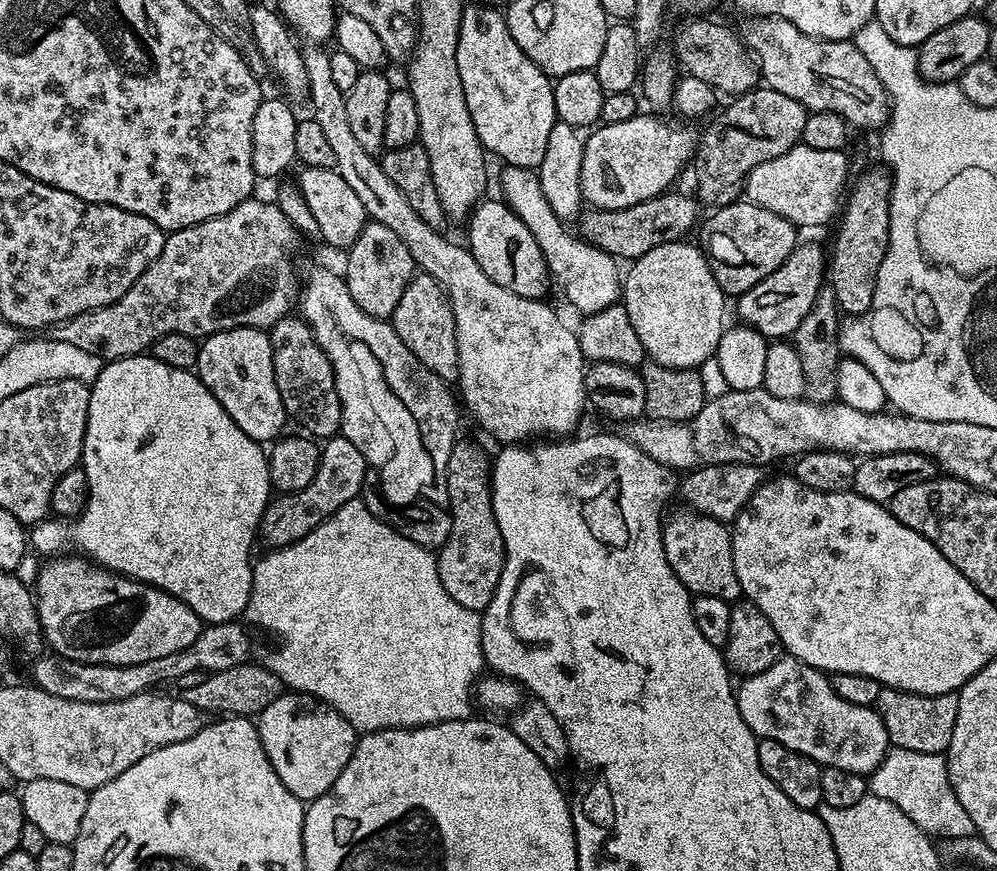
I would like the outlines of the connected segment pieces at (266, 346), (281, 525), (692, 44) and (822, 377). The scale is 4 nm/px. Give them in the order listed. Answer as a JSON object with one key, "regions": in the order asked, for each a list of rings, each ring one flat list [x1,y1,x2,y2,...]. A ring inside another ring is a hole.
{"regions":[[[231,328,203,337,199,345,194,371,206,390,218,398,222,410,234,418,251,440,275,441,285,431,284,420,289,415,282,406,282,394,278,394,278,382,274,378,271,335,263,328]],[[337,434,323,441,320,449,320,461,314,478,310,478,310,486,297,492,286,492,269,499,266,510,260,519,258,533,261,541,268,543,269,549,284,548,288,544,298,542,310,534,326,518,330,518,346,502,357,499,363,493,364,479,370,471,368,460,343,434]],[[688,18,680,28,676,36,676,48,674,55,679,67,687,75,694,78,702,78,717,93,732,92,739,94,750,92,758,84,758,69,751,52,744,47,743,40,735,31,732,32,724,24,715,24,712,20,696,20,700,18]],[[825,286,820,289,818,298,814,298,814,306,810,306,806,318,798,322,790,337,790,342,798,350,798,358,802,358,802,376,806,378,805,400,813,400,816,404,831,404,836,400,838,366,842,359,841,327,840,305,836,303,834,290,830,286]]]}

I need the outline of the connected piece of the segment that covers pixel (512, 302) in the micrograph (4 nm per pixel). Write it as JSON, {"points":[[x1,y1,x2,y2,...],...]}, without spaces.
{"points":[[320,46,303,49,311,119,322,126,334,149,336,173,346,178,369,217,394,230,394,234,406,242,406,250,410,250,417,269,444,285,454,310,460,363,458,396,463,407,468,407,473,418,504,446,520,446,537,438,564,438,575,433,580,415,586,409,586,361,576,332,560,321,559,314,548,302,522,298,498,286,498,282,490,282,463,243,447,240,443,231,422,222,414,206,406,202,406,194,386,178,379,159,366,154,354,138,346,118,345,93,334,86,330,55,324,50]]}

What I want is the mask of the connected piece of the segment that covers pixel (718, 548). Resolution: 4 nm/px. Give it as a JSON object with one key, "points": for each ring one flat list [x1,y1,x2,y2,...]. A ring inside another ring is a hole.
{"points":[[683,510,676,512,672,517,667,517,662,528,662,539,666,550,666,562,670,562,670,570,678,574,678,578,686,585,689,592,696,596,709,596,710,598,722,598,729,602,741,599,738,574,734,574,734,554,732,553,732,534,729,525,723,520,715,520,709,516,703,516,701,512]]}

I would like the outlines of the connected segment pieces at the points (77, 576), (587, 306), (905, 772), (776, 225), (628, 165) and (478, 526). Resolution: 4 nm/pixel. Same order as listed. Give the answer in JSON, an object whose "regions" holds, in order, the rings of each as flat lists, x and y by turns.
{"regions":[[[60,554,45,564,48,565,36,576,36,584,34,580,34,595,44,643,55,655,87,664,134,666,138,662,150,662,150,658,178,654,178,650,186,650,198,638,202,627,198,614,186,602,152,584,102,568,80,554]],[[511,166,501,169,499,195,511,212,526,222,526,230,534,234,534,242,538,242,538,250,542,250,551,283,560,287,561,294,580,314,606,310,606,306,617,303,622,296,622,268,616,257,598,250,577,235,571,236,564,229,567,228,565,221,560,220,554,210,550,210,550,202,546,202,546,194,542,194,540,177,533,169]],[[889,747,884,761,870,773,870,792,886,802,894,802,914,826,933,838,949,840,954,837,975,835,970,814,958,802,958,794,950,786,948,761,941,754,918,754,918,750]],[[741,198,735,204,717,208,708,221,701,223,699,247,703,248,718,286,729,297,739,298,743,292,758,286,762,278,774,274,798,243,798,229,786,218]],[[637,114,626,122,601,123,587,133,582,154,582,194,592,208,622,210,646,202,669,191,680,171,693,163,698,143,698,132,692,129,695,127,684,122,667,124,659,115,647,115]],[[464,438,457,439,456,445,450,450,448,463,448,502,447,509,452,517,450,534,446,542,438,550,438,574,442,578,442,586,458,606,466,606,466,610,483,613,494,598,494,590,500,581,504,569,504,543,498,530,498,522,492,509,492,490,489,484,490,456,487,456,476,444]]]}

